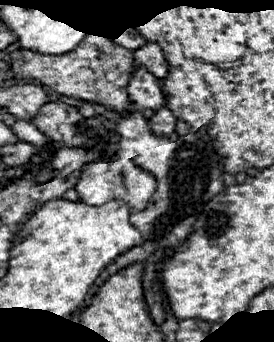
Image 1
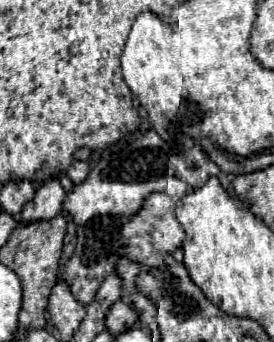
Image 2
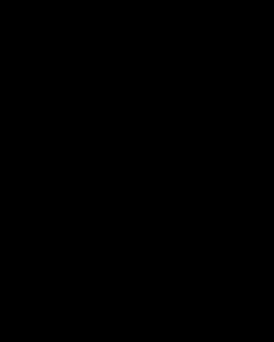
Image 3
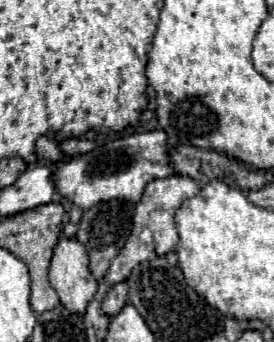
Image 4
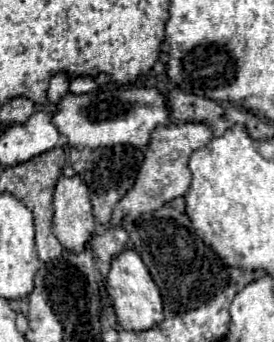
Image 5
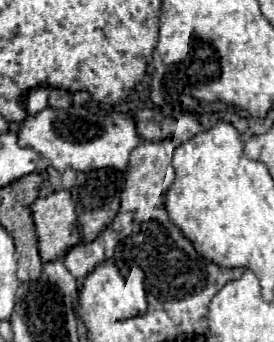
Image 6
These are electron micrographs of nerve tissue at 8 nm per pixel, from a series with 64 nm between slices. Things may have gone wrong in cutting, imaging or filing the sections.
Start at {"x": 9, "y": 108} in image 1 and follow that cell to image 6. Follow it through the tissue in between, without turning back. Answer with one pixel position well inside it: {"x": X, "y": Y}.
{"x": 54, "y": 217}

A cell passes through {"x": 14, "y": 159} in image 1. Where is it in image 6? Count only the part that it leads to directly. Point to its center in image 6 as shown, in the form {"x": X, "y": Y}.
{"x": 81, "y": 260}

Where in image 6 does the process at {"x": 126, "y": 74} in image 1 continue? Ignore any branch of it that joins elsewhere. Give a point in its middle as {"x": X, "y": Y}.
{"x": 10, "y": 207}

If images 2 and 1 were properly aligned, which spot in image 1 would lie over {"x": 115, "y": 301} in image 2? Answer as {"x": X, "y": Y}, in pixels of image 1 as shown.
{"x": 35, "y": 148}

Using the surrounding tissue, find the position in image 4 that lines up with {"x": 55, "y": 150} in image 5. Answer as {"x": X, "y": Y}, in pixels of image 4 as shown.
{"x": 48, "y": 208}

